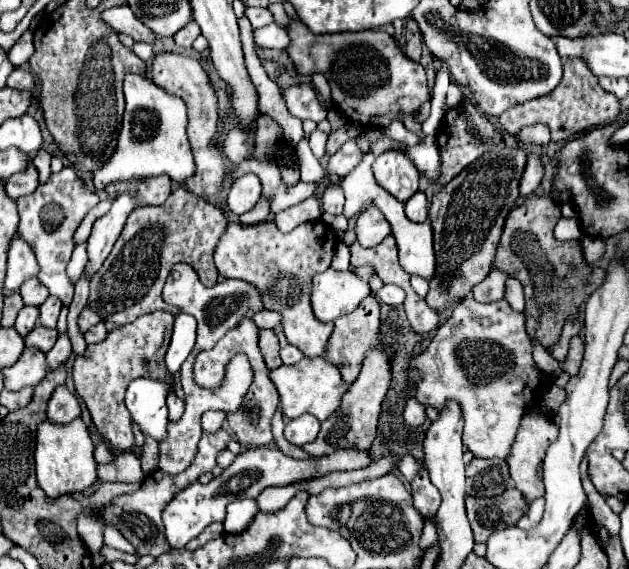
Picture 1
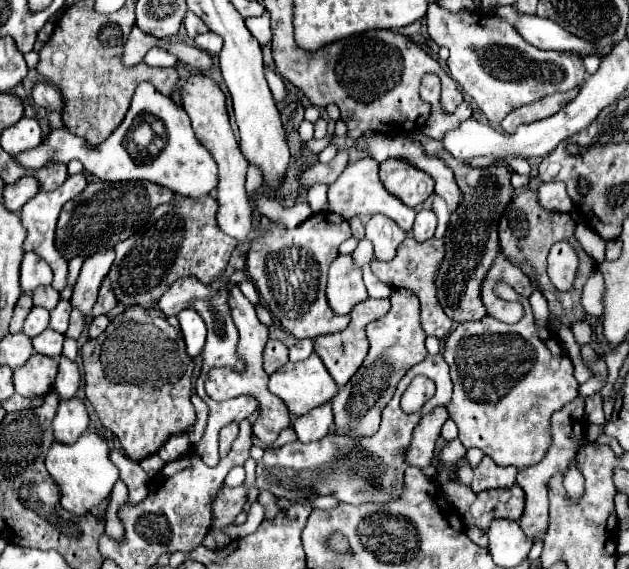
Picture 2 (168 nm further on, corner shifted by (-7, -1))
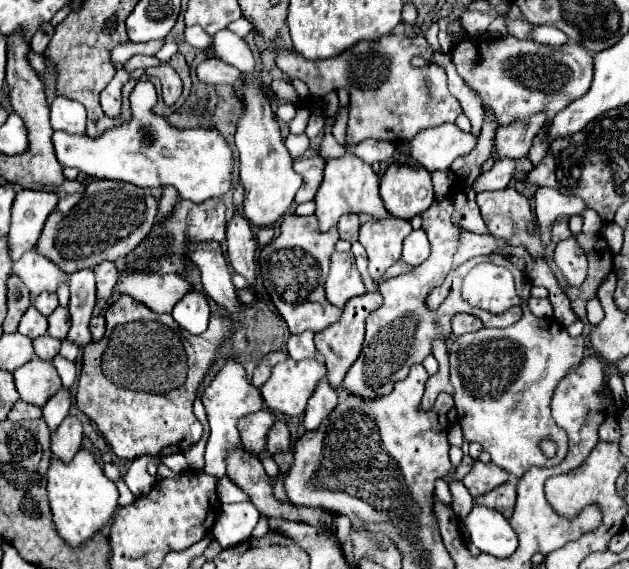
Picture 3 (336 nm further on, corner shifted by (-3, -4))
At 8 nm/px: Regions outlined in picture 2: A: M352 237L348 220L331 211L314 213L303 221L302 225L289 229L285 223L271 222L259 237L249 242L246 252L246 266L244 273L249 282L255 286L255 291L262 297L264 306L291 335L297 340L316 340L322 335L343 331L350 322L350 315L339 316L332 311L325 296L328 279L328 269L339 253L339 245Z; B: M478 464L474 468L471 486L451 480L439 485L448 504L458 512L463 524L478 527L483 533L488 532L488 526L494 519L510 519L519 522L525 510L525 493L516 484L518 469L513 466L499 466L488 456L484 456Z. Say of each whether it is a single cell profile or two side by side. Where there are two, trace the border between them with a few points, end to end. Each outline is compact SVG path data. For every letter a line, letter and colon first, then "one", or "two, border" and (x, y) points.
A: one
B: two, border (515, 484), (509, 487), (488, 489), (480, 492), (475, 492), (471, 486)

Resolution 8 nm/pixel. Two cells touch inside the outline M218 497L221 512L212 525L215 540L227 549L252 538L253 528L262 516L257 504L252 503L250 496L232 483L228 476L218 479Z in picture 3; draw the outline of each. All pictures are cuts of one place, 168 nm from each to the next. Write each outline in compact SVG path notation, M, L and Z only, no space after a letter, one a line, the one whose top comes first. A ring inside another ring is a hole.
M228 476L218 479L218 497L221 504L250 501L250 496L232 483Z
M252 501L222 503L220 509L212 525L212 536L223 549L232 548L252 538L253 528L262 516L257 504Z

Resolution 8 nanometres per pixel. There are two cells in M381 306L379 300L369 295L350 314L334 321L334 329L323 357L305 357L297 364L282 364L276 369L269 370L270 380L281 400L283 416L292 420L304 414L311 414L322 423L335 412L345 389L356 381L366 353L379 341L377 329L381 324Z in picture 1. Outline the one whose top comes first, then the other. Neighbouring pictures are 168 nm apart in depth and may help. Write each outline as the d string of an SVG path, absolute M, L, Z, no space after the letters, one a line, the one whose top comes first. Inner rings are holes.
M369 295L350 314L341 316L340 319L334 321L334 329L330 335L330 339L328 339L323 357L326 362L336 365L336 368L338 368L338 371L342 375L342 380L344 380L347 386L353 384L353 381L356 381L362 369L366 353L379 341L377 329L379 329L381 324L381 306L382 304L379 303L379 300Z
M305 357L297 364L282 364L276 369L269 370L269 376L278 391L283 416L290 420L311 414L321 423L324 422L332 412L335 412L341 402L341 396L348 387L336 365L326 362L324 357Z

